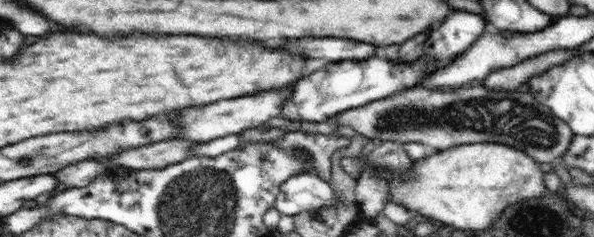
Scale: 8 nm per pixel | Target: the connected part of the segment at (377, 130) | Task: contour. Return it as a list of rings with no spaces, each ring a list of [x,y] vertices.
[[[464,86],[446,92],[413,87],[393,97],[339,113],[331,120],[338,125],[349,125],[372,141],[393,141],[403,145],[415,142],[434,151],[490,142],[525,152],[540,164],[559,159],[575,137],[565,121],[551,114],[551,110],[531,94],[486,90],[481,86]]]

